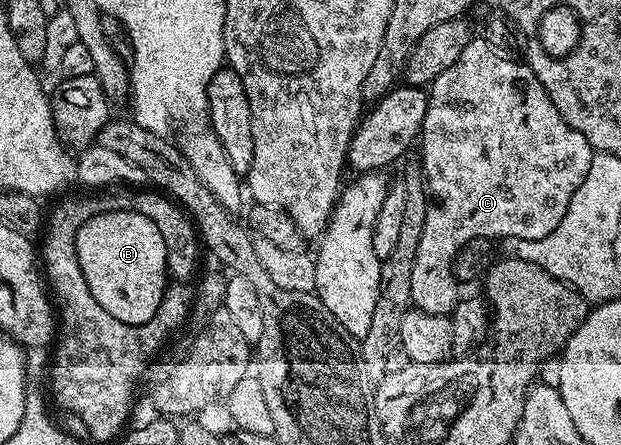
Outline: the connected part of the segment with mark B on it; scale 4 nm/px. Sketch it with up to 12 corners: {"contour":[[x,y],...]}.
{"contour":[[109,215],[80,231],[78,265],[129,322],[170,283],[156,220]]}

